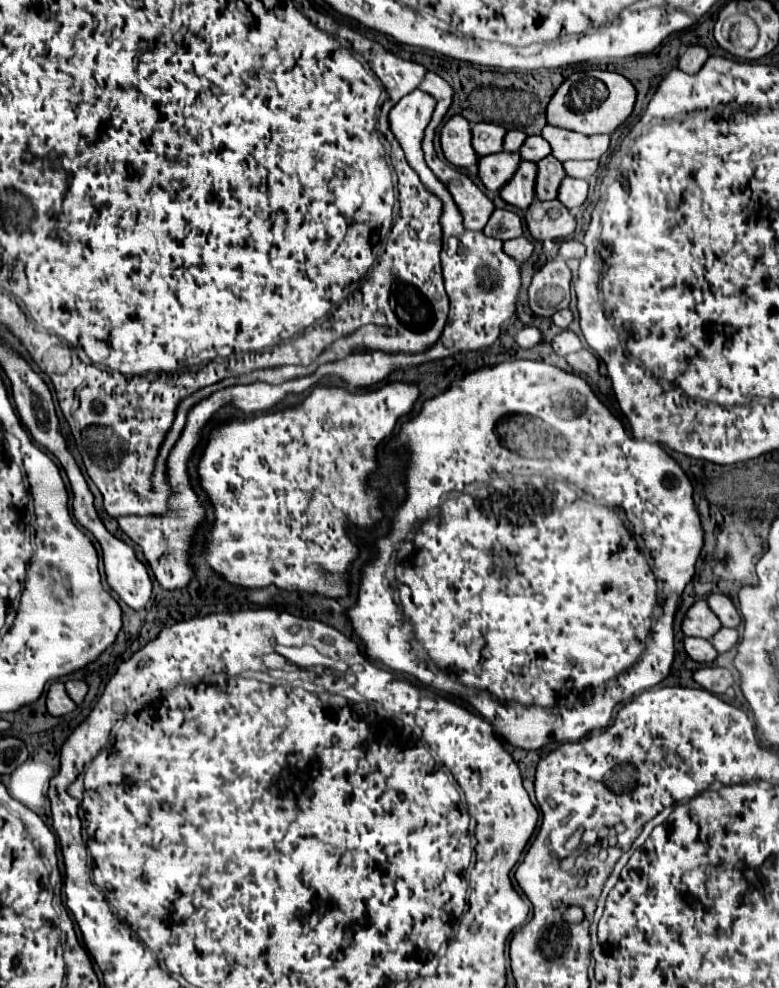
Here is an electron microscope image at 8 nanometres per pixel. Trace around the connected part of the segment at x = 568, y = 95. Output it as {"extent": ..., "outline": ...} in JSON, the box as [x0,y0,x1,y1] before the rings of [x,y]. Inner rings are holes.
{"extent":[546,70,636,136],"outline":[[[606,70],[576,72],[568,76],[550,98],[546,108],[546,122],[586,136],[612,134],[630,116],[634,102],[636,88],[624,76]]]}

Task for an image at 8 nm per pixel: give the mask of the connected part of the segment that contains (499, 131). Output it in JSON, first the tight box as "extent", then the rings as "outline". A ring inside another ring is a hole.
{"extent":[472,122,506,156],"outline":[[[478,122],[472,126],[472,148],[478,156],[496,154],[502,150],[502,136],[506,136],[506,128],[490,122]]]}

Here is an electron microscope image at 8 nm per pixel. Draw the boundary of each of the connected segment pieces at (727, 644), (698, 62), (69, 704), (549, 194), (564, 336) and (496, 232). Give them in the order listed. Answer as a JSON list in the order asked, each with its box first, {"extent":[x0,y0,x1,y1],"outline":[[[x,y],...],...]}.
[{"extent":[712,628,738,652],"outline":[[[720,628],[720,630],[712,636],[712,646],[714,646],[718,652],[728,652],[736,642],[738,642],[738,632],[736,632],[736,628]]]},{"extent":[678,44,710,74],"outline":[[[698,44],[688,46],[678,58],[678,68],[688,72],[688,74],[696,74],[702,68],[702,64],[708,60],[708,56],[710,54],[708,54],[708,50],[704,46],[698,46]]]},{"extent":[46,682,76,716],"outline":[[[52,682],[46,694],[46,708],[52,716],[64,716],[76,708],[76,704],[66,696],[62,682]]]},{"extent":[536,156,564,200],"outline":[[[546,156],[538,162],[538,176],[536,176],[536,198],[538,200],[554,200],[558,192],[558,184],[564,178],[564,168],[554,156]]]},{"extent":[552,330,582,356],"outline":[[[562,330],[562,332],[552,340],[552,348],[554,348],[554,352],[556,352],[558,356],[566,356],[566,354],[570,354],[570,352],[578,352],[578,350],[582,348],[582,342],[580,342],[580,338],[578,338],[574,332]]]},{"extent":[482,210,522,240],"outline":[[[494,210],[486,228],[482,230],[486,236],[496,238],[496,240],[512,240],[522,236],[522,222],[514,212],[508,210]]]}]

